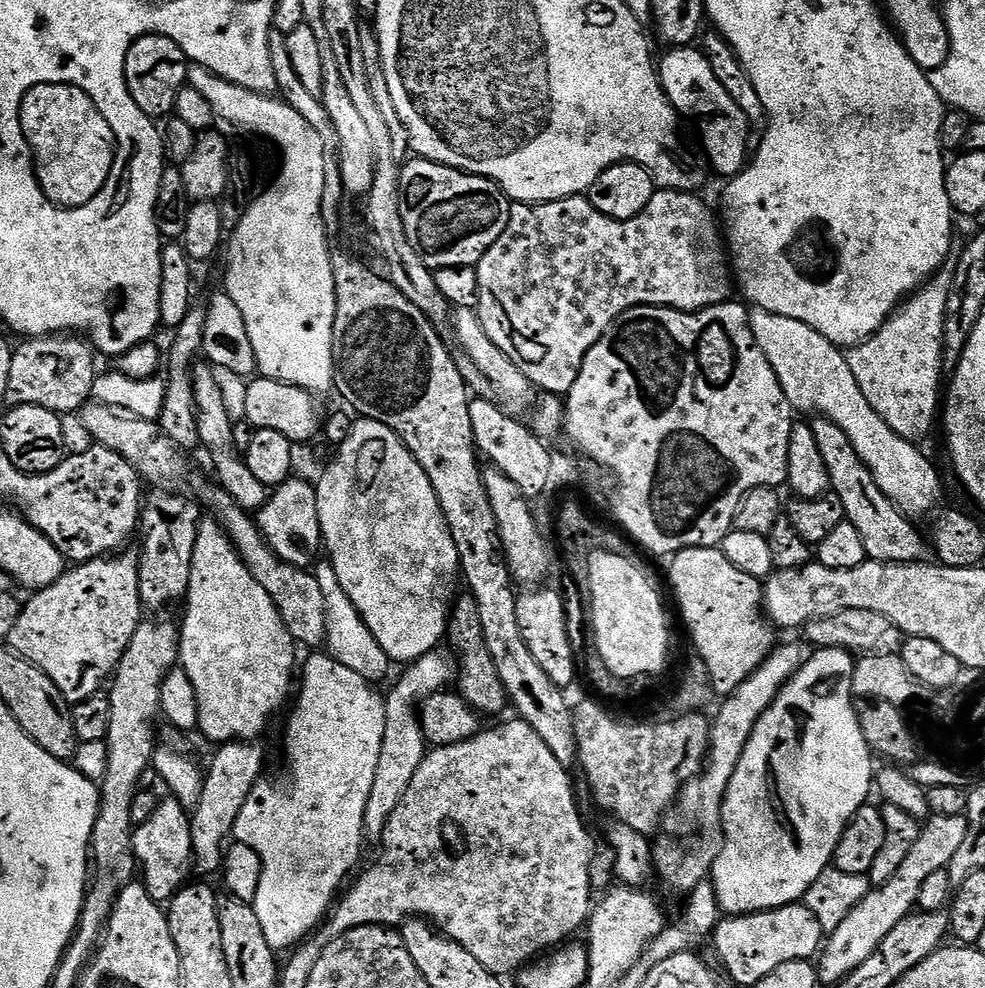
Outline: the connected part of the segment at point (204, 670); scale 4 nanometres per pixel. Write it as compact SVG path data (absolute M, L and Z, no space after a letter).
M204 518L200 521L200 529L198 530L198 538L194 542L194 562L190 570L190 586L188 587L188 595L186 597L186 605L188 609L184 612L184 624L179 625L180 630L180 658L179 667L186 670L186 674L190 678L190 683L194 685L194 694L198 698L198 732L204 735L206 739L213 740L213 745L219 746L234 740L243 740L245 742L255 741L268 728L268 720L272 720L276 716L276 711L283 706L288 700L288 691L294 688L294 673L298 668L298 660L296 664L296 651L298 645L292 639L290 630L286 630L286 622L282 622L282 614L278 614L278 606L274 606L274 602L270 598L270 594L266 594L266 590L262 590L262 586L258 586L258 582L254 578L254 574L250 574L250 570L246 570L246 566L242 562L242 558L236 552L236 547L232 541L224 534L224 529L216 523L215 519Z

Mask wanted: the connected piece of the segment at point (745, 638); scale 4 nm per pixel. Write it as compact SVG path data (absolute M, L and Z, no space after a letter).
M687 548L671 557L669 564L668 580L676 591L680 616L692 635L695 655L706 662L717 697L727 698L762 666L778 644L773 625L762 615L761 581L742 574L720 548Z

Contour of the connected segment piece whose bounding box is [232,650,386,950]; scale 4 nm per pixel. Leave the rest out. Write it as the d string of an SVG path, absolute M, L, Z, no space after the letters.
M316 650L311 653L308 661L303 661L302 671L298 676L298 692L300 697L296 700L296 709L288 720L288 741L284 748L288 751L288 777L285 780L268 780L261 778L254 786L250 798L246 798L246 806L236 819L236 825L232 831L235 843L250 846L260 856L262 862L262 882L258 886L258 894L255 898L258 923L266 933L266 942L277 950L283 948L291 949L305 943L321 927L322 921L329 915L334 901L337 899L336 891L344 884L344 879L352 872L352 867L360 860L360 851L366 845L366 833L364 830L364 819L366 818L366 804L370 802L370 790L374 787L374 774L378 774L378 754L382 754L382 738L386 738L386 706L385 697L375 692L373 681L362 678L362 674L354 674L350 666L342 666L327 651Z

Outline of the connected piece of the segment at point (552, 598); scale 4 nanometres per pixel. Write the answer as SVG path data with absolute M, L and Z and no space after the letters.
M540 588L537 592L528 592L519 597L516 602L518 610L518 630L522 630L522 638L526 646L530 646L530 654L538 661L538 666L546 670L550 682L554 686L565 690L578 676L578 653L572 649L570 634L566 626L566 614L564 613L564 598L559 591L551 592L548 588Z

